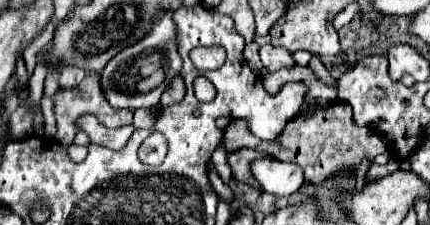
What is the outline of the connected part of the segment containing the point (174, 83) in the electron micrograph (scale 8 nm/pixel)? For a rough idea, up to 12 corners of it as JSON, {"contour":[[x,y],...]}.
{"contour":[[175,76],[163,92],[163,106],[175,104],[185,96],[181,76]]}

